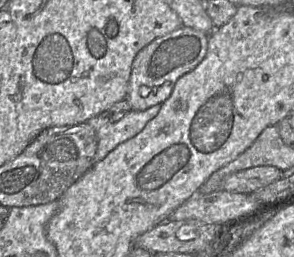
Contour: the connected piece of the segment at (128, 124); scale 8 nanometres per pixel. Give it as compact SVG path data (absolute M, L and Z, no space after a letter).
M154 105L144 111L131 110L117 122L101 127L96 132L98 144L93 163L103 160L119 144L140 133L159 113L161 105Z

